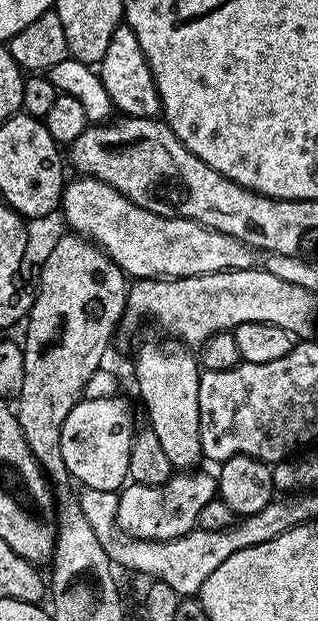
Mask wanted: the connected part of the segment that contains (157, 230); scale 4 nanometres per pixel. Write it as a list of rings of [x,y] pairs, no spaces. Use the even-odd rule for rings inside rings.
[[[79,175],[65,185],[62,190],[60,216],[66,219],[71,233],[93,240],[122,267],[127,277],[140,280],[155,278],[173,278],[176,276],[199,276],[213,272],[228,270],[248,270],[259,263],[260,253],[256,248],[248,247],[240,238],[232,238],[232,234],[220,234],[220,230],[212,230],[208,226],[200,226],[200,222],[192,222],[184,218],[168,218],[160,214],[152,214],[140,206],[136,206],[120,190],[108,186],[108,182],[100,182],[91,176]]]

